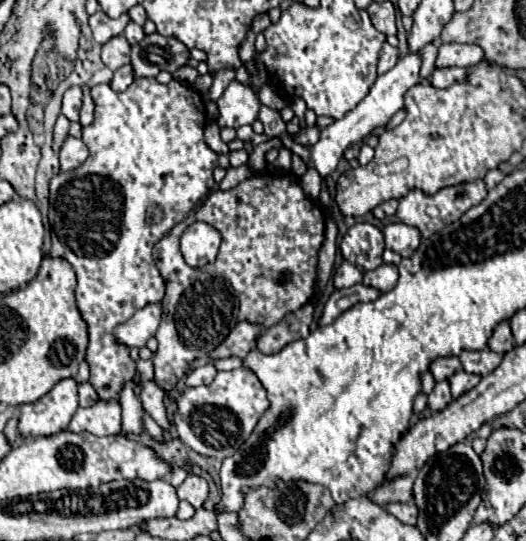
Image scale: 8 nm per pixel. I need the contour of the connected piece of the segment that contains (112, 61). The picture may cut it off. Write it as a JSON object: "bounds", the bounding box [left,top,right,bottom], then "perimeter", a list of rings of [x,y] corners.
{"bounds":[101,35,131,69],"perimeter":[[[117,35],[113,39],[109,39],[105,45],[103,45],[103,53],[101,53],[101,61],[109,67],[109,69],[119,69],[123,65],[129,63],[129,51],[131,51],[131,45],[127,43],[127,39],[123,35]]]}

